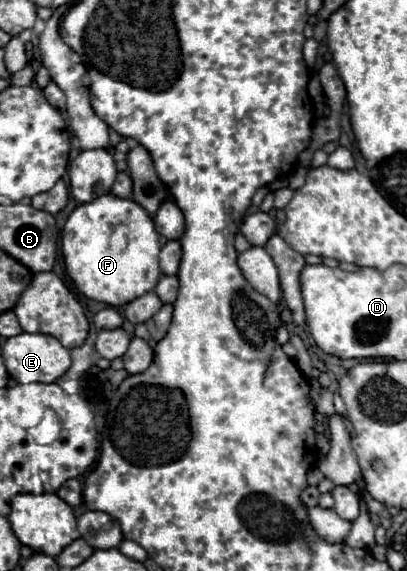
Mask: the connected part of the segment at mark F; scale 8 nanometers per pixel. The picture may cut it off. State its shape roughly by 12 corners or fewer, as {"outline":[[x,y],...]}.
{"outline":[[135,201],[79,205],[61,231],[85,297],[121,307],[161,277],[159,235]]}

